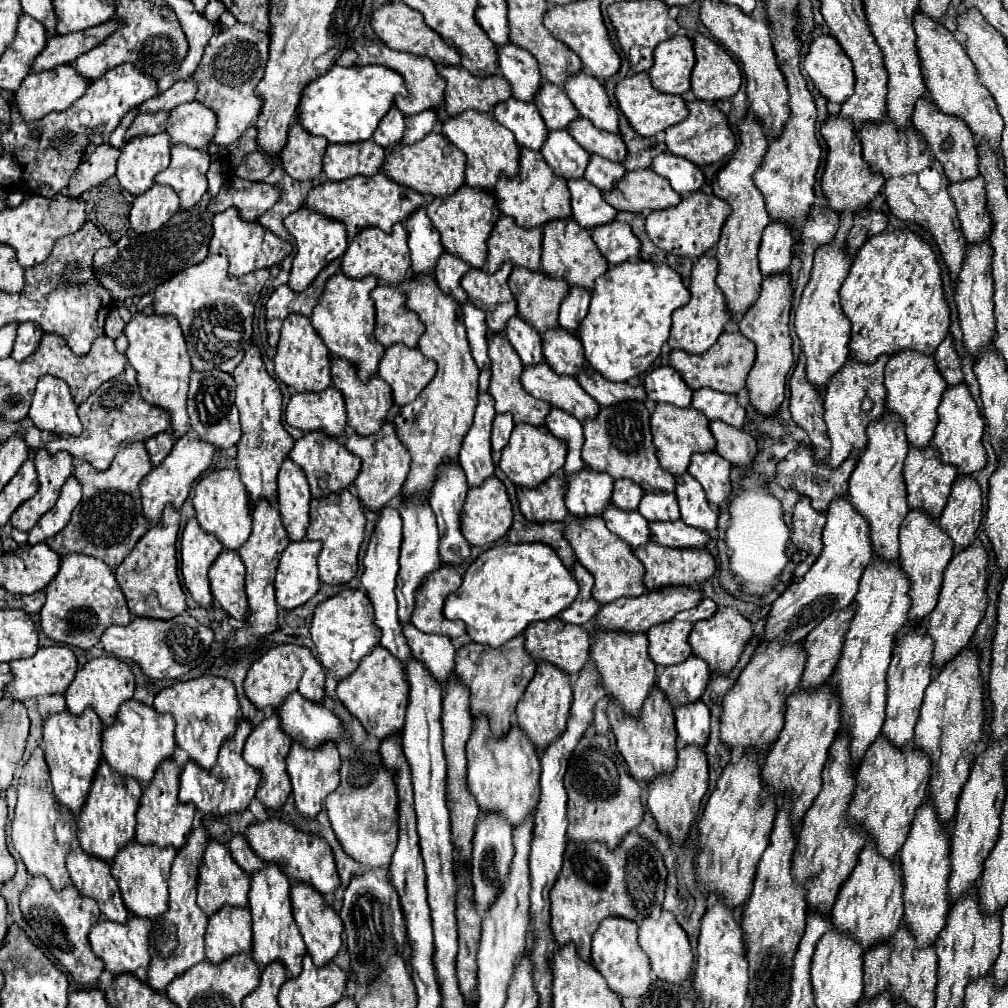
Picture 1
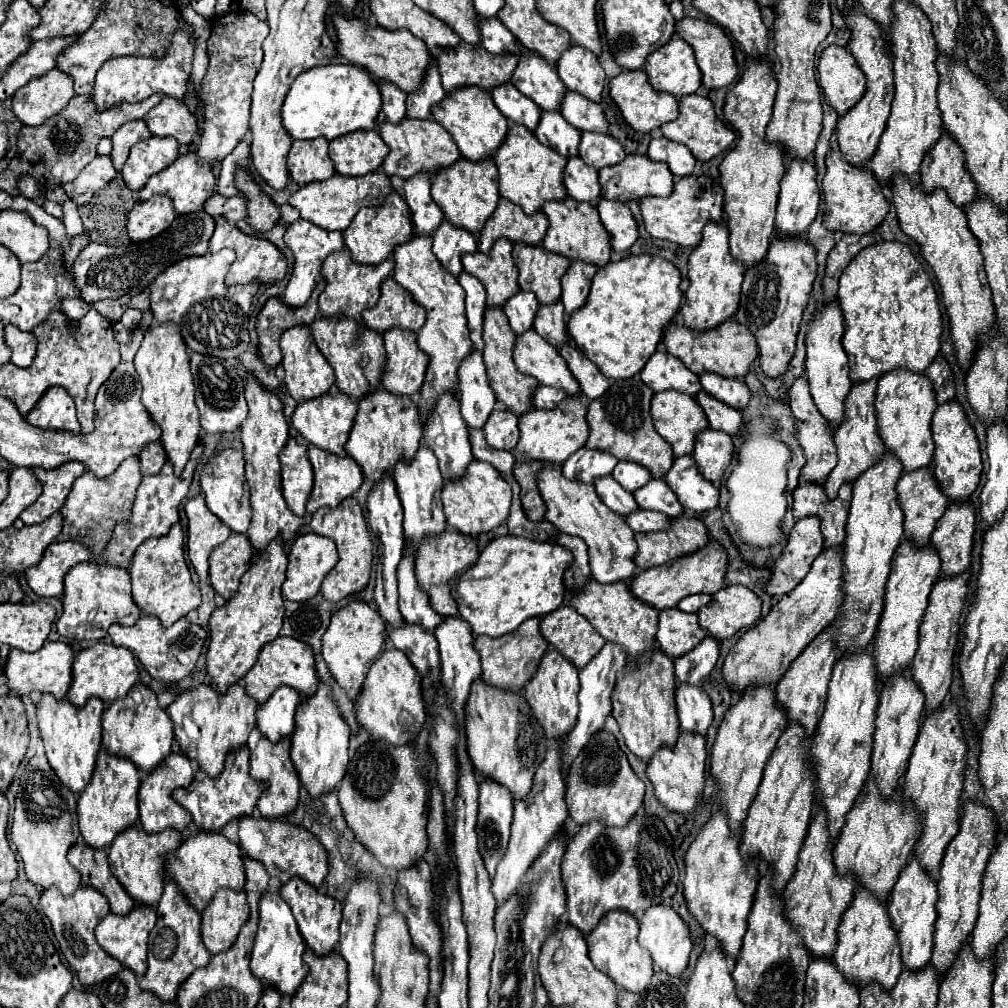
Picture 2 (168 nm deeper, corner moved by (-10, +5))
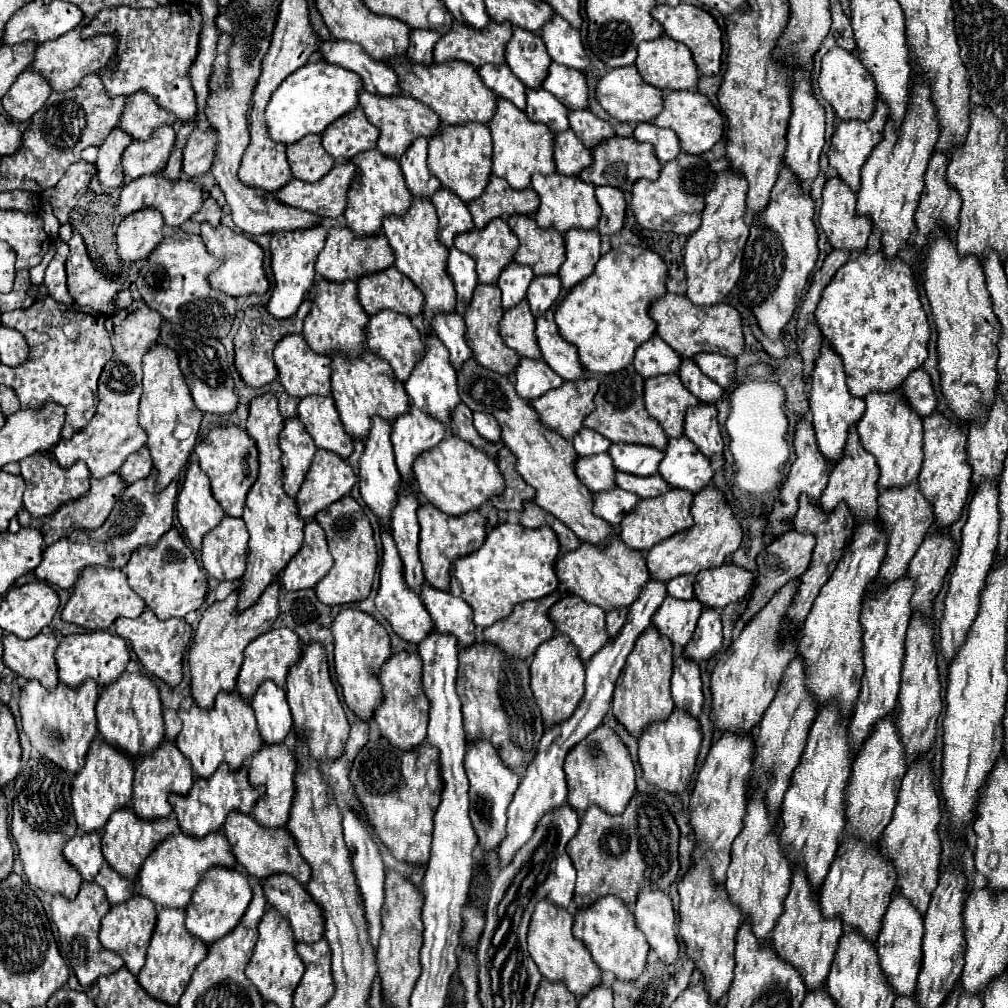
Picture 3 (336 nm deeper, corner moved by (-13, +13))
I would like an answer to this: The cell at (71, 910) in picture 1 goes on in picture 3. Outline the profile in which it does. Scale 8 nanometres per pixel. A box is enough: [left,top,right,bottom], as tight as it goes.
[51,882,125,986]

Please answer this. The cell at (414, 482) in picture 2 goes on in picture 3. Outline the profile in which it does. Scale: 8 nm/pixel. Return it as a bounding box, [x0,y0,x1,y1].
[391,406,445,486]

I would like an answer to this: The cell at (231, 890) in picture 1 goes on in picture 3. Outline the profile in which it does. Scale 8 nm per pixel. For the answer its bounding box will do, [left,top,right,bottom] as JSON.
[139,830,235,908]

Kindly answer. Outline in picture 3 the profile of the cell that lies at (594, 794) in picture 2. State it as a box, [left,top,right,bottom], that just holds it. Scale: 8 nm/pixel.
[565,726,637,816]

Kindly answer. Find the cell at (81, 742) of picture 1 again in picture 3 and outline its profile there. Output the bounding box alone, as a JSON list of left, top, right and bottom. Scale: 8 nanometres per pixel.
[21,680,99,776]

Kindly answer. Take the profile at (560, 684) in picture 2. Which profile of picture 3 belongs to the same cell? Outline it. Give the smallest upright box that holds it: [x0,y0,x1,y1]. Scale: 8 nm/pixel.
[531,634,585,726]

